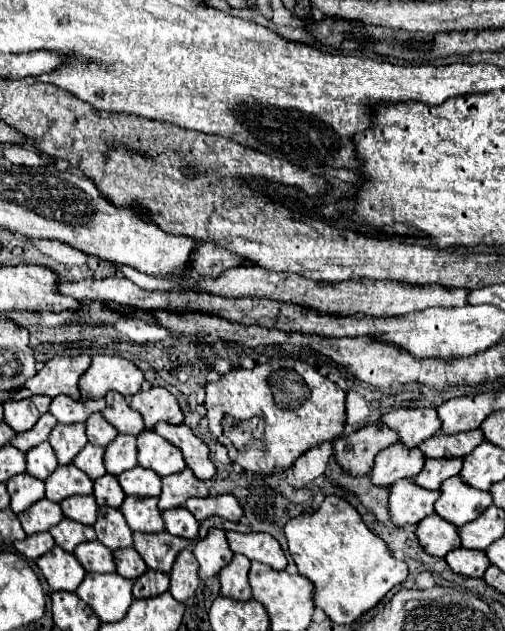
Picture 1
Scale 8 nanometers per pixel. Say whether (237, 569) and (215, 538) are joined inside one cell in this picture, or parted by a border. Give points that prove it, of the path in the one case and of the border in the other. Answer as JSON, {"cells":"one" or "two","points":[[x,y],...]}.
{"cells":"two","points":[[217,576],[220,573],[220,570],[222,570],[224,566],[227,566],[232,561],[233,553]]}

